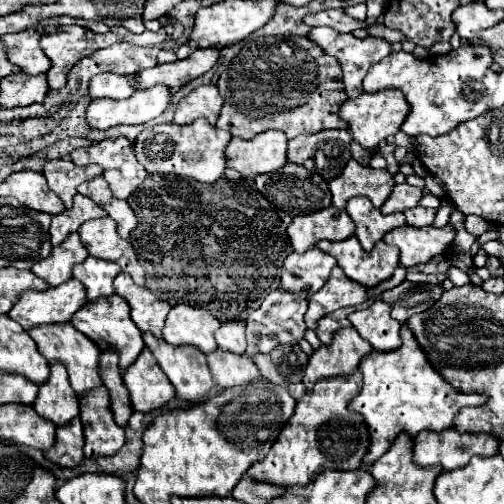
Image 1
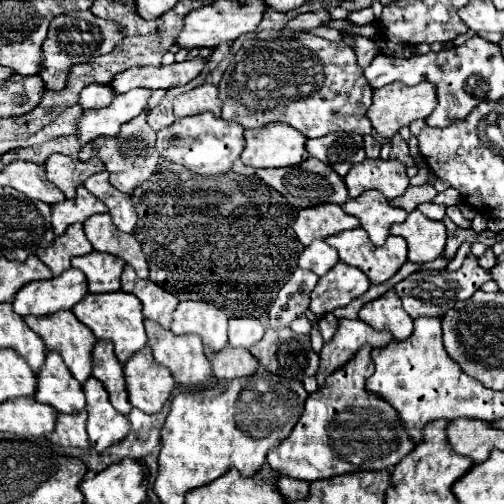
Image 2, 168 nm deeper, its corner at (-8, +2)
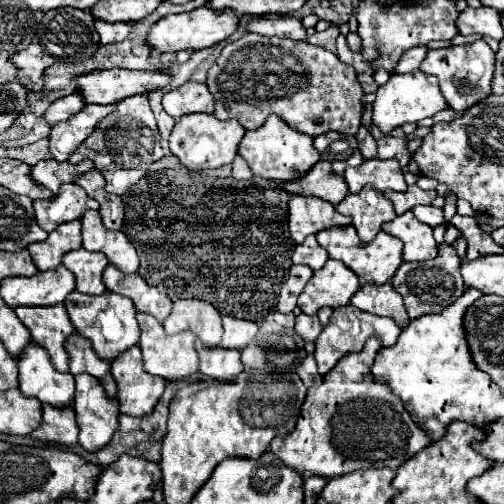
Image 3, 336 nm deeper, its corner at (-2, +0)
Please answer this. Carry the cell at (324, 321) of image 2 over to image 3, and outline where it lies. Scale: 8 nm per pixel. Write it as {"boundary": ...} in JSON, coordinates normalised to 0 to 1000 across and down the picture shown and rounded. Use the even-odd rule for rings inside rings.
{"boundary":[[[595,623],[587,627],[587,659],[611,675],[611,679],[623,679],[631,671],[631,663],[639,659],[639,643],[631,635],[631,627],[611,627],[611,623]]]}

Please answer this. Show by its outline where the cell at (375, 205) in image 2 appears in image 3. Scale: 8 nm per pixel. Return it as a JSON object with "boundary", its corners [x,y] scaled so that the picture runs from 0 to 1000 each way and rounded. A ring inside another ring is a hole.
{"boundary":[[[722,369],[710,385],[690,385],[667,417],[698,433],[718,480],[734,480],[762,440],[786,429],[778,401],[742,369]]]}

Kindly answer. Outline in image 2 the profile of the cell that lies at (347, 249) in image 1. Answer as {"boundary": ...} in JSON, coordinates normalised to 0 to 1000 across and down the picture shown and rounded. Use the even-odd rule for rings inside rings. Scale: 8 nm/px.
{"boundary":[[[718,452],[690,456],[647,472],[671,496],[675,516],[714,532],[738,563],[758,563],[778,552],[806,520],[806,476],[770,468],[762,488],[742,488]]]}

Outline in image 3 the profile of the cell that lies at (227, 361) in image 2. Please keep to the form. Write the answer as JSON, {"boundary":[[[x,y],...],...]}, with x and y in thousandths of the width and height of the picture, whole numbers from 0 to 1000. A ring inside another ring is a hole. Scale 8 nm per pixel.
{"boundary":[[[393,679],[393,714],[397,714],[397,738],[437,754],[437,758],[456,758],[464,746],[472,746],[484,726],[476,718],[476,698],[472,694],[448,694],[437,687],[405,687]]]}

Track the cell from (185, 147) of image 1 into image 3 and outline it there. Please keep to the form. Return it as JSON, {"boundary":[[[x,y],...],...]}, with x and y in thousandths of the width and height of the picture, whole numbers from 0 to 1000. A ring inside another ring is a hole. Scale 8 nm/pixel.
{"boundary":[[[373,226],[349,238],[349,250],[333,274],[337,298],[373,337],[437,333],[456,325],[472,306],[472,286],[484,274],[484,254],[468,238],[433,238],[425,226]]]}

